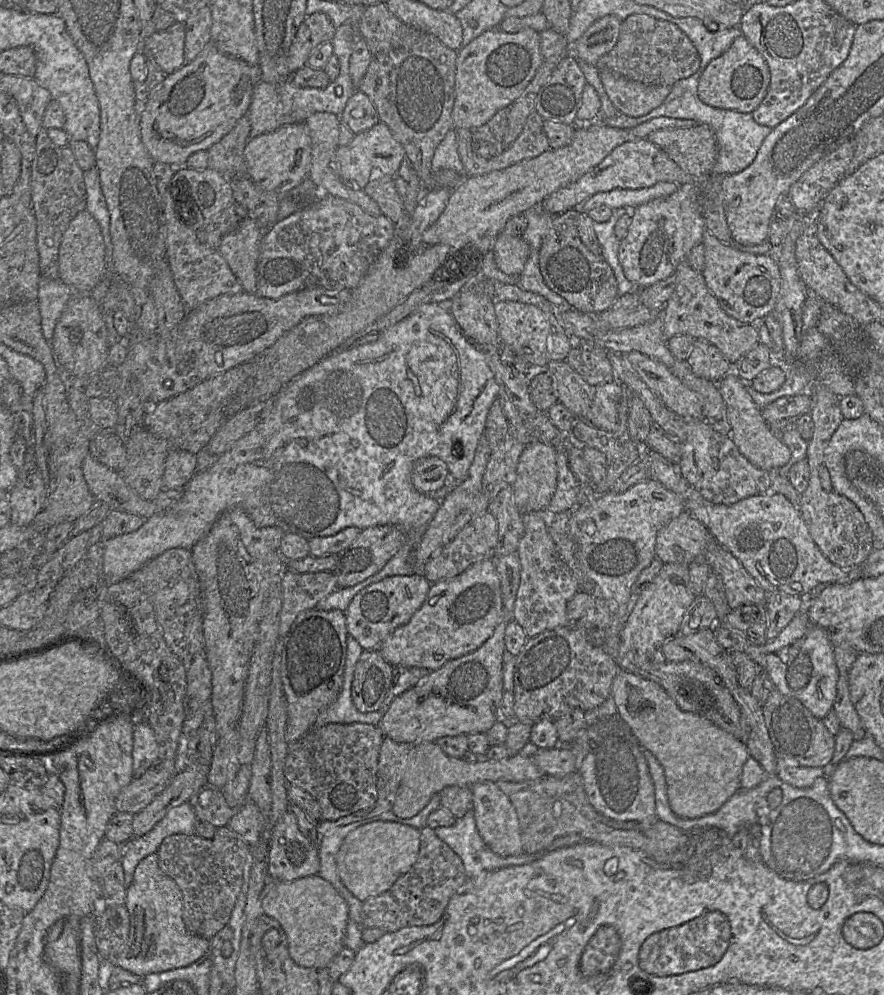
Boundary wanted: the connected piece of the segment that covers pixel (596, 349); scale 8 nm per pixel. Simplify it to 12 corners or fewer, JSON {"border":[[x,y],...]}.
{"border":[[574,344],[565,360],[593,386],[614,379],[608,350]]}

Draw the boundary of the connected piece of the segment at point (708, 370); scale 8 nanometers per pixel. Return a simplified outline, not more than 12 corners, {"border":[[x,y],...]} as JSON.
{"border":[[694,339],[686,361],[718,382],[733,369],[715,345]]}

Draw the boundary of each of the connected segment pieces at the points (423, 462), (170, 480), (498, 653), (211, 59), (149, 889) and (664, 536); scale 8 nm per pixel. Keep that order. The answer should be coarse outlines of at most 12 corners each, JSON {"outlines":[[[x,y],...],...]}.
{"outlines":[[[435,456],[417,460],[413,486],[423,494],[441,489],[449,476]],[[171,449],[163,488],[184,489],[196,473],[196,454]],[[517,551],[493,558],[503,617],[478,649],[396,697],[399,743],[485,733],[499,720]],[[209,41],[140,113],[152,159],[183,167],[247,114],[258,66]],[[157,852],[126,889],[127,940],[108,961],[137,975],[186,967],[210,940],[182,919]],[[687,510],[657,533],[663,564],[703,556],[731,609],[768,593]]]}

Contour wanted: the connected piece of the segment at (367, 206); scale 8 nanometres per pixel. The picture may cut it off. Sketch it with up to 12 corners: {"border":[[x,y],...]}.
{"border":[[314,113],[304,121],[312,142],[308,178],[325,194],[359,205],[379,205],[335,168],[341,118]]}

